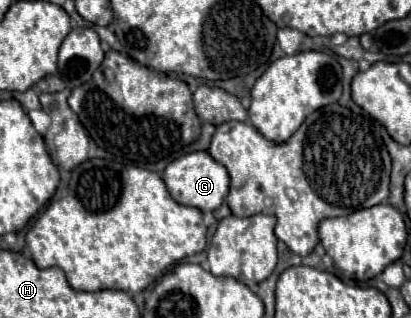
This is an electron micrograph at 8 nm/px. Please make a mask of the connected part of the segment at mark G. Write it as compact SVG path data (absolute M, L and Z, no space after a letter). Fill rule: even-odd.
M194 151L194 153L182 155L180 159L172 161L164 169L162 179L176 203L190 205L200 211L216 211L224 203L228 189L230 189L230 177L228 177L226 167L214 161L206 151Z

